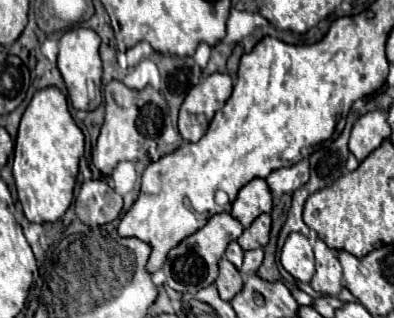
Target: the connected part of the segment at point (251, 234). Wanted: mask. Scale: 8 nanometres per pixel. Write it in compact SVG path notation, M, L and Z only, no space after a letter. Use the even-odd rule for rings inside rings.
M260 214L250 228L244 230L244 234L238 238L238 244L244 250L252 250L252 248L262 248L268 244L270 240L270 228L272 228L272 220L270 214Z

